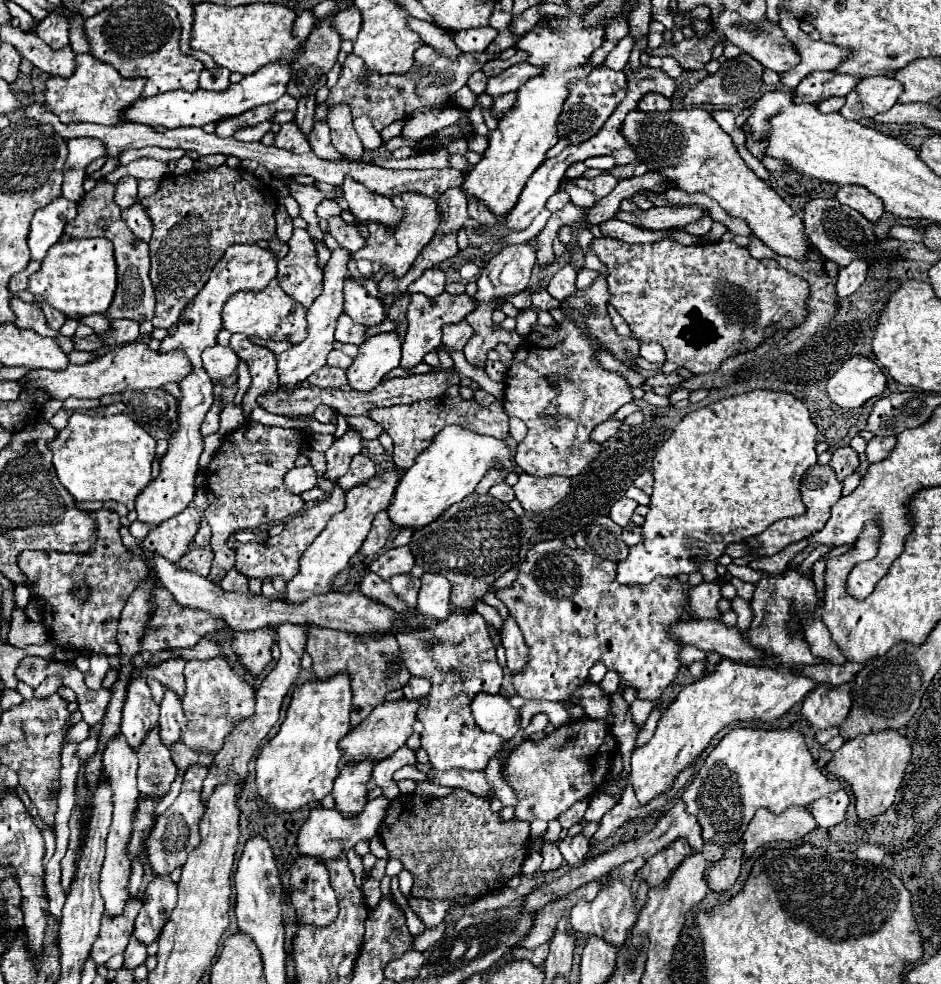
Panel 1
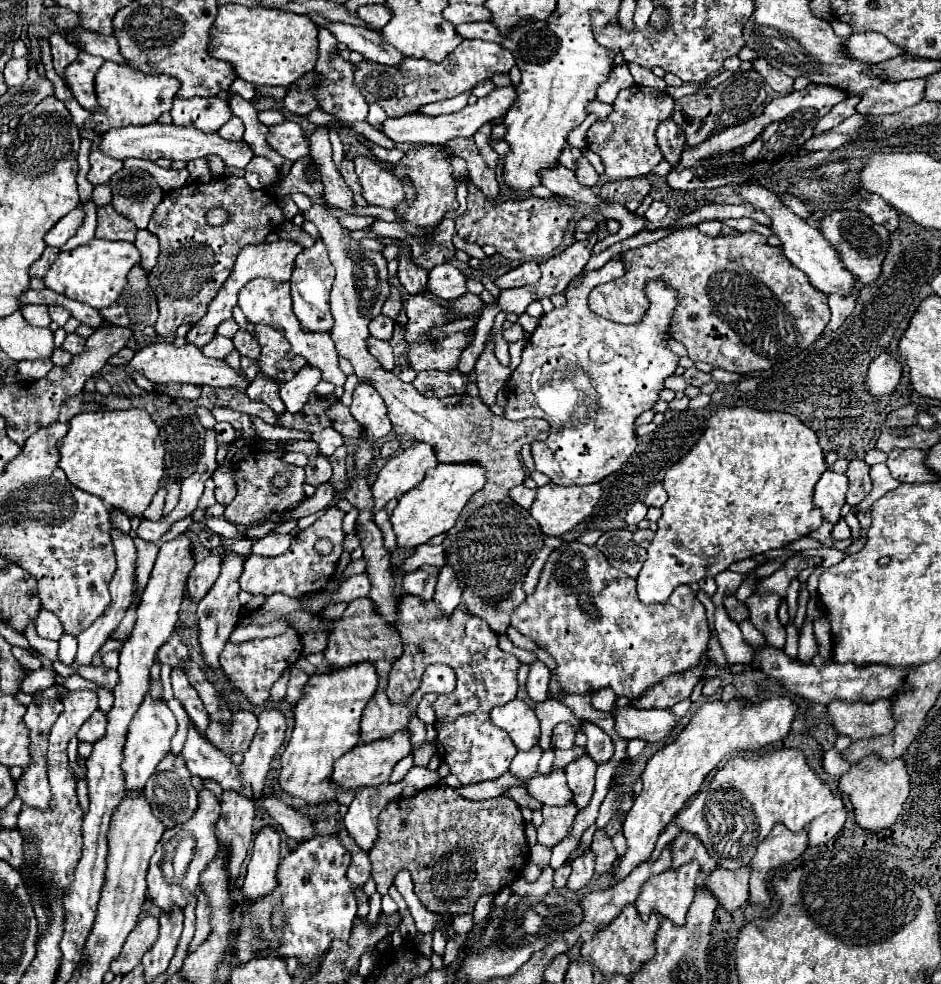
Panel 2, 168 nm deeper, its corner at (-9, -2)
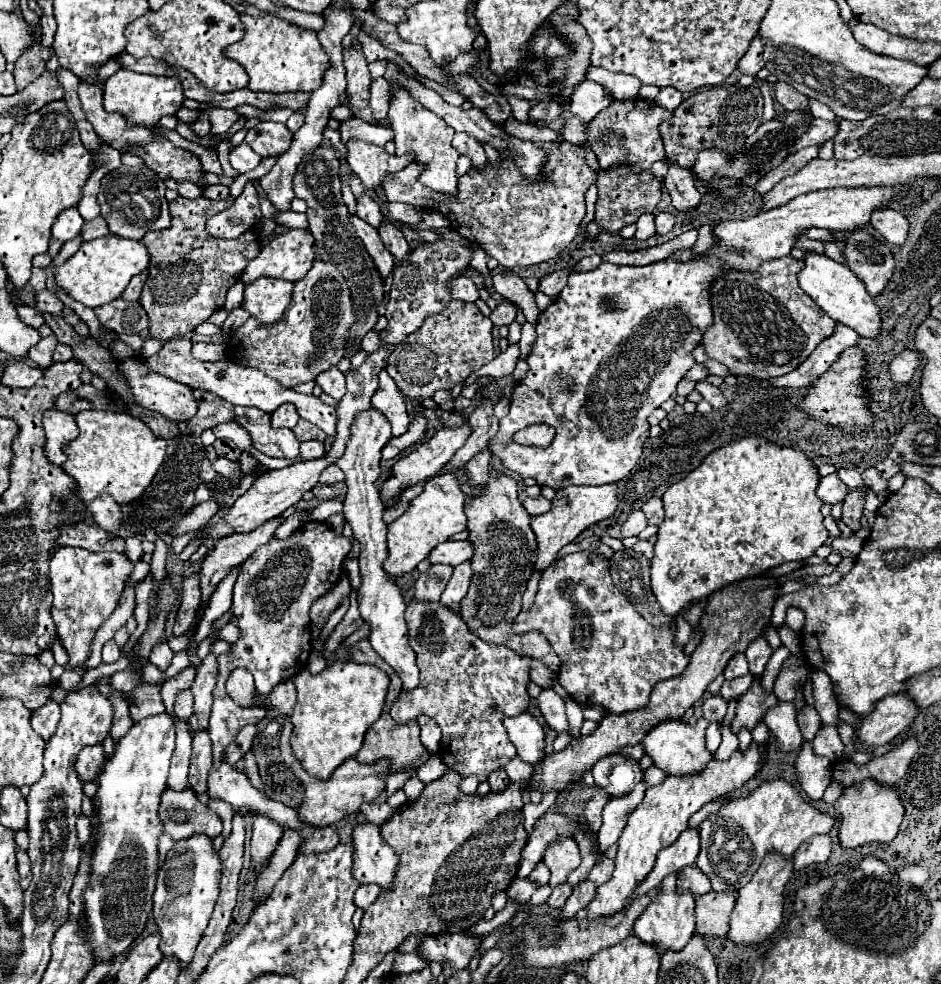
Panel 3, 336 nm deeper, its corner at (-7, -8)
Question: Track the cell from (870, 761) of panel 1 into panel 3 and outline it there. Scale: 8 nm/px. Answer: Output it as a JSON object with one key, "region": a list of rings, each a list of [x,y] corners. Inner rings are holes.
{"region":[[[872,778],[848,786],[834,802],[834,810],[840,816],[840,842],[846,848],[856,848],[872,842],[890,842],[892,838],[896,838],[904,818],[904,806],[898,790],[894,786],[880,784]]]}

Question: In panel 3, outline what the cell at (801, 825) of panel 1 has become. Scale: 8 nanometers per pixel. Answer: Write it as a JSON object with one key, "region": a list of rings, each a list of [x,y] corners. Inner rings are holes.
{"region":[[[768,852],[766,858],[762,860],[760,868],[752,876],[752,880],[738,890],[738,900],[736,906],[730,914],[730,932],[728,938],[742,944],[756,944],[764,942],[780,924],[782,924],[782,910],[784,910],[784,898],[782,890],[788,878],[792,876],[794,862],[792,858],[780,856],[780,852]]]}

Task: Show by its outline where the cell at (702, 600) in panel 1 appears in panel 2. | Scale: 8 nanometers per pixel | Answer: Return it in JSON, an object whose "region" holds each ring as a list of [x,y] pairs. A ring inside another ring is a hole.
{"region":[[[724,608],[716,610],[714,624],[716,624],[716,632],[718,632],[718,638],[720,638],[720,644],[724,648],[728,664],[730,666],[734,666],[734,664],[750,666],[752,664],[752,646],[748,646],[744,642],[738,624],[728,618]]]}

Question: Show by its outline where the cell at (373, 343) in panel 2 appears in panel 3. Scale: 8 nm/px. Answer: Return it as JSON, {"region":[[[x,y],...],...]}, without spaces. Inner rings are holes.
{"region":[[[380,370],[378,380],[380,384],[372,396],[372,406],[378,408],[390,420],[392,436],[400,436],[410,426],[410,418],[406,412],[406,404],[402,400],[402,392],[398,390],[394,378],[386,370]]]}

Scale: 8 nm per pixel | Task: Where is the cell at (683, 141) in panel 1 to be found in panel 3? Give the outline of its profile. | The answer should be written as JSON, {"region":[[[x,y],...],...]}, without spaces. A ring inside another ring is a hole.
{"region":[[[806,250],[804,268],[798,272],[800,288],[836,322],[842,322],[856,330],[860,336],[878,336],[880,332],[880,312],[874,304],[872,296],[866,292],[862,280],[846,266],[840,264],[826,254],[818,254],[814,250]]]}

